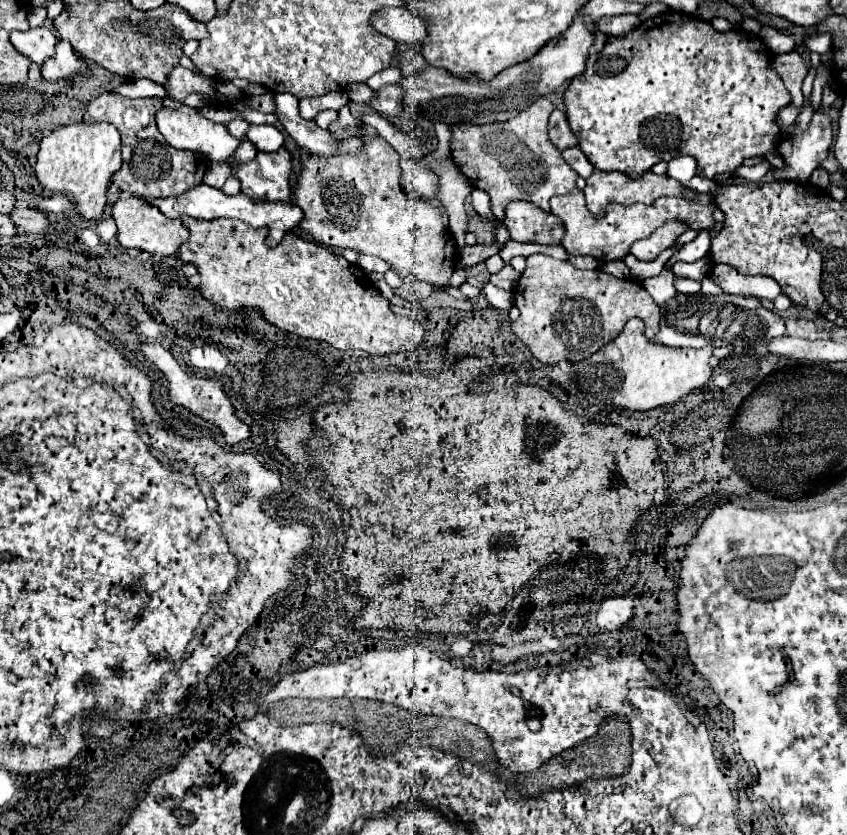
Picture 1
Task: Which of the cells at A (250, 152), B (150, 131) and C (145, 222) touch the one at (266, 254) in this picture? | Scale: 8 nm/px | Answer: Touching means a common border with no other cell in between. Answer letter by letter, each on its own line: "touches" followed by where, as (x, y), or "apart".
A: apart
B: apart
C: touches (188, 233)

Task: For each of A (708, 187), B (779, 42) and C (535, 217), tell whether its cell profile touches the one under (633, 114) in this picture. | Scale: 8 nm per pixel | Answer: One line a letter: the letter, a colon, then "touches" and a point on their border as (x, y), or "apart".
A: touches (705, 177)
B: touches (765, 44)
C: apart

